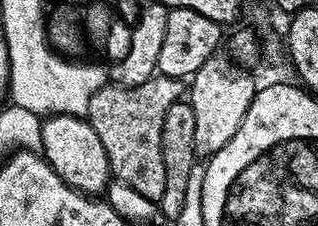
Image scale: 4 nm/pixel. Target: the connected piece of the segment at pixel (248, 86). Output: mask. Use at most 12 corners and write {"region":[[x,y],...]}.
{"region":[[215,55],[194,73],[194,151],[236,135],[256,92],[243,66]]}

